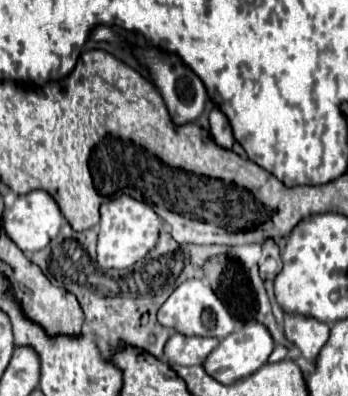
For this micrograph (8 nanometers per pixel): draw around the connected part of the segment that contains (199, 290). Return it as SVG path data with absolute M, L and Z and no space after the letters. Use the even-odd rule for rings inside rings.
M187 280L183 282L159 308L157 320L161 326L175 328L185 336L215 336L225 338L233 332L233 318L229 316L223 302L215 296L211 286L205 280Z

